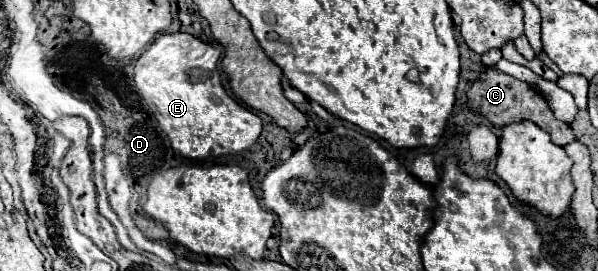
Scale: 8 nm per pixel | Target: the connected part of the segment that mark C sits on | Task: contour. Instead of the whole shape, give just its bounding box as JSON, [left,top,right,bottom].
[468,68,574,146]

